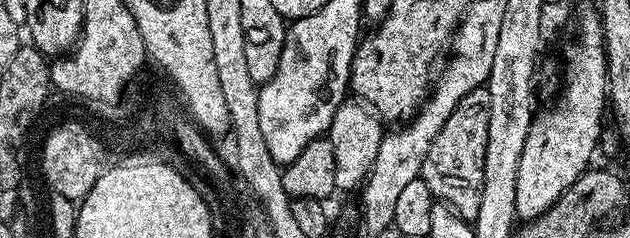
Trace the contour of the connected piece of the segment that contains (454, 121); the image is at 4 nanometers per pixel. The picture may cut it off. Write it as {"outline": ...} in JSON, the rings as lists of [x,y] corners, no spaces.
{"outline":[[[487,86],[474,89],[458,101],[458,109],[446,117],[446,125],[438,129],[438,137],[422,161],[420,178],[426,181],[433,200],[447,203],[463,219],[474,221],[478,217],[478,205],[482,201],[484,162],[486,161],[486,137],[490,129],[490,93]]]}

